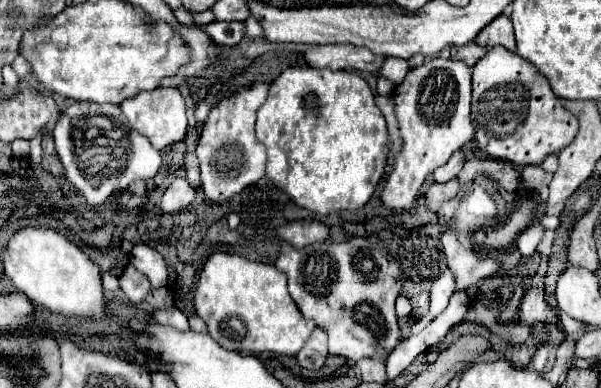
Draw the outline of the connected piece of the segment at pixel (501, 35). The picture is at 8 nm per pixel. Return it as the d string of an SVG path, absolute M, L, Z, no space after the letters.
M499 16L495 18L491 24L487 24L487 28L483 28L479 32L479 36L475 38L475 42L479 46L485 48L493 48L493 46L505 46L507 50L515 50L515 38L513 38L513 24L507 16Z

